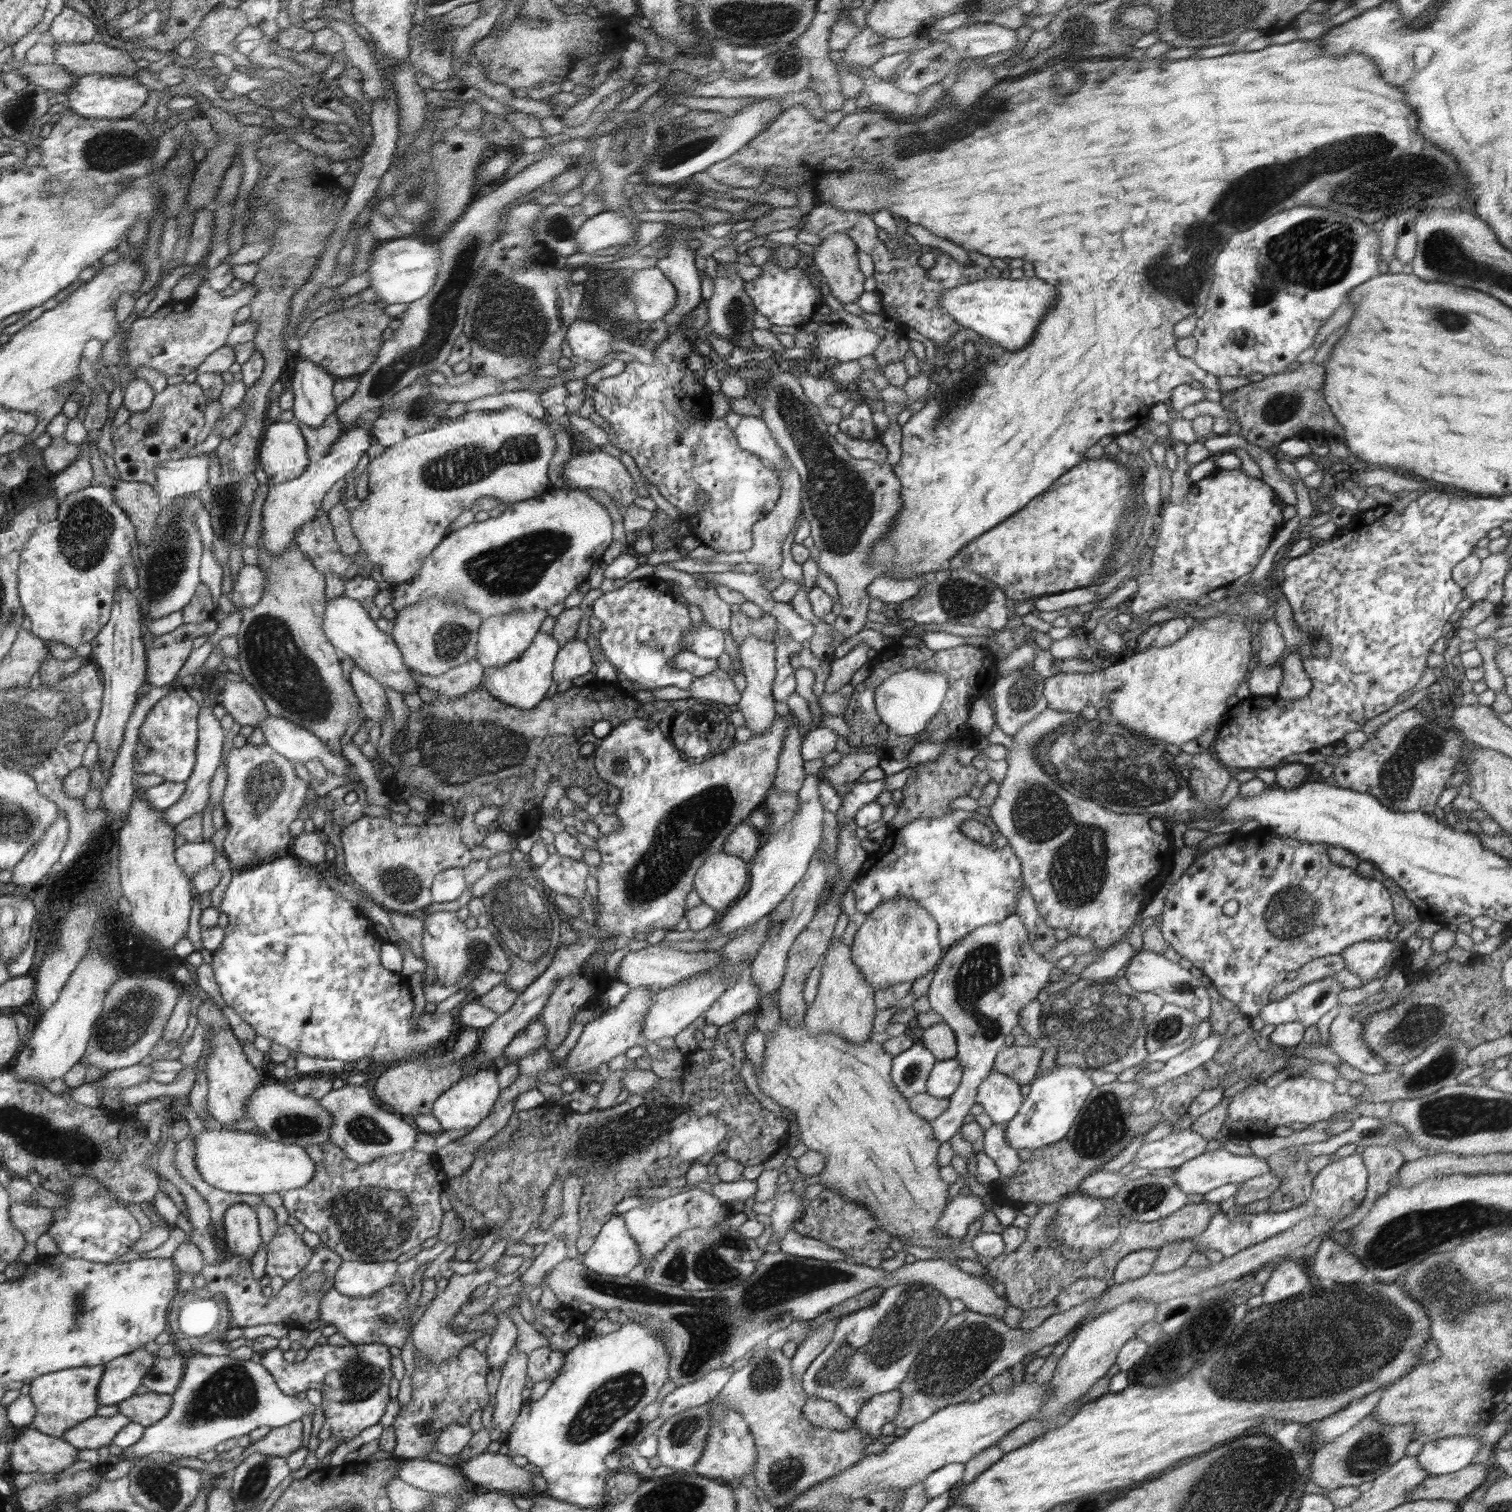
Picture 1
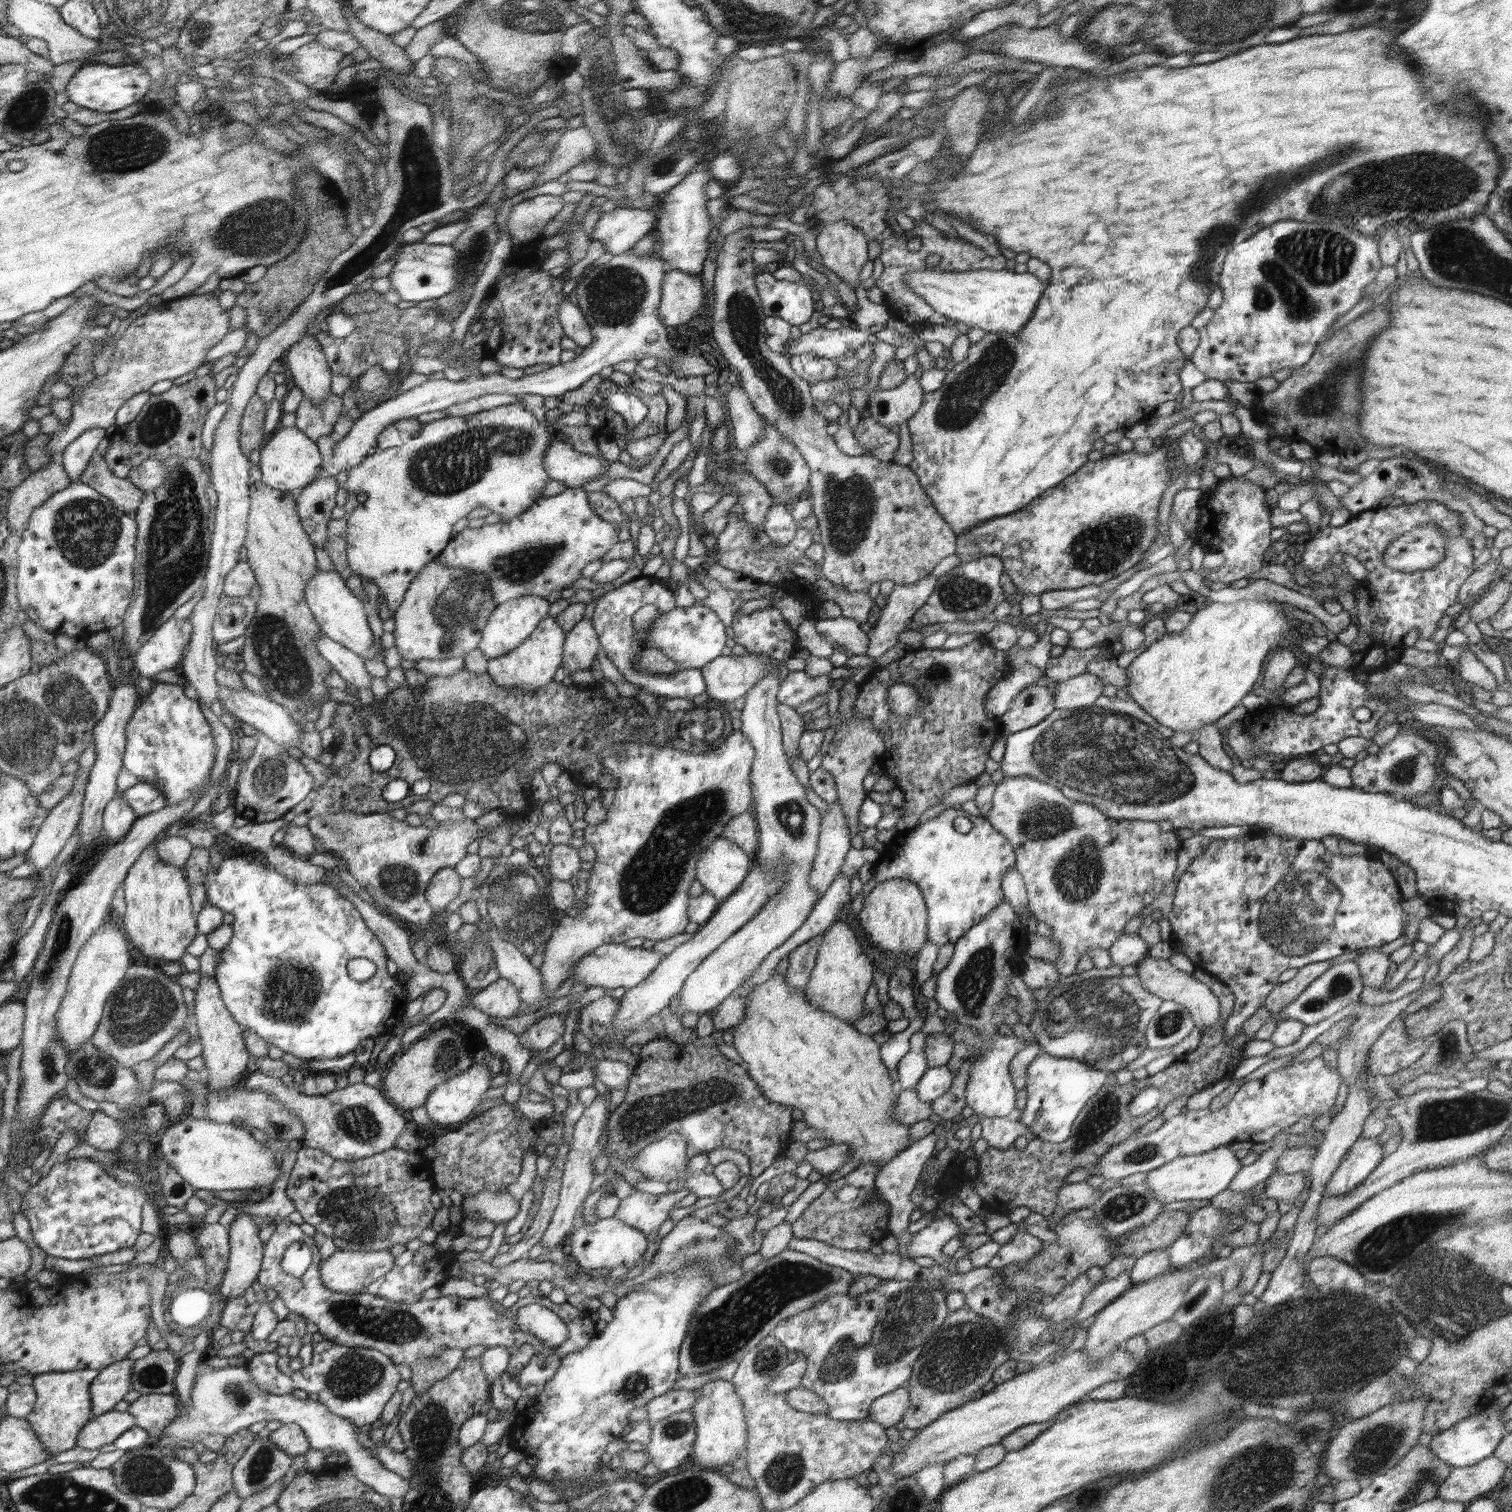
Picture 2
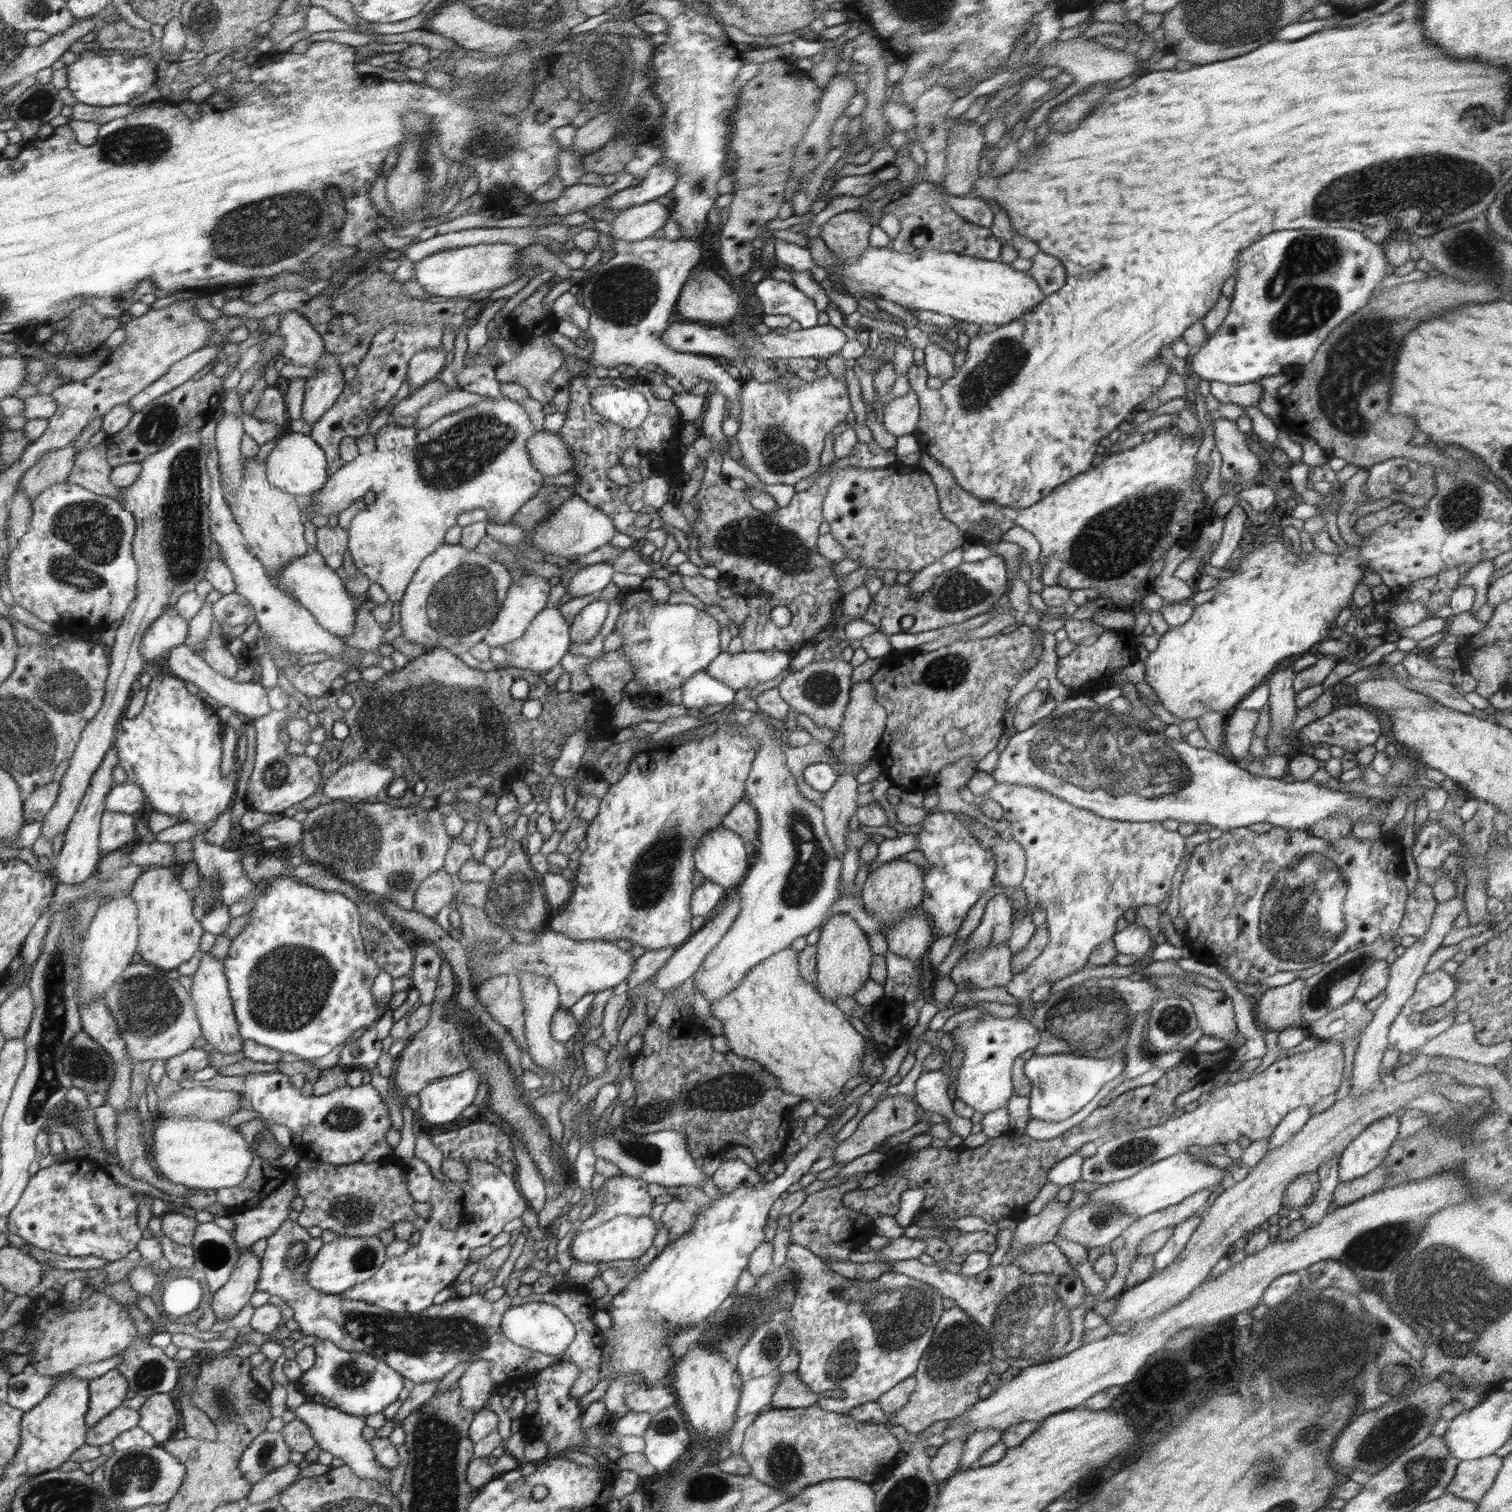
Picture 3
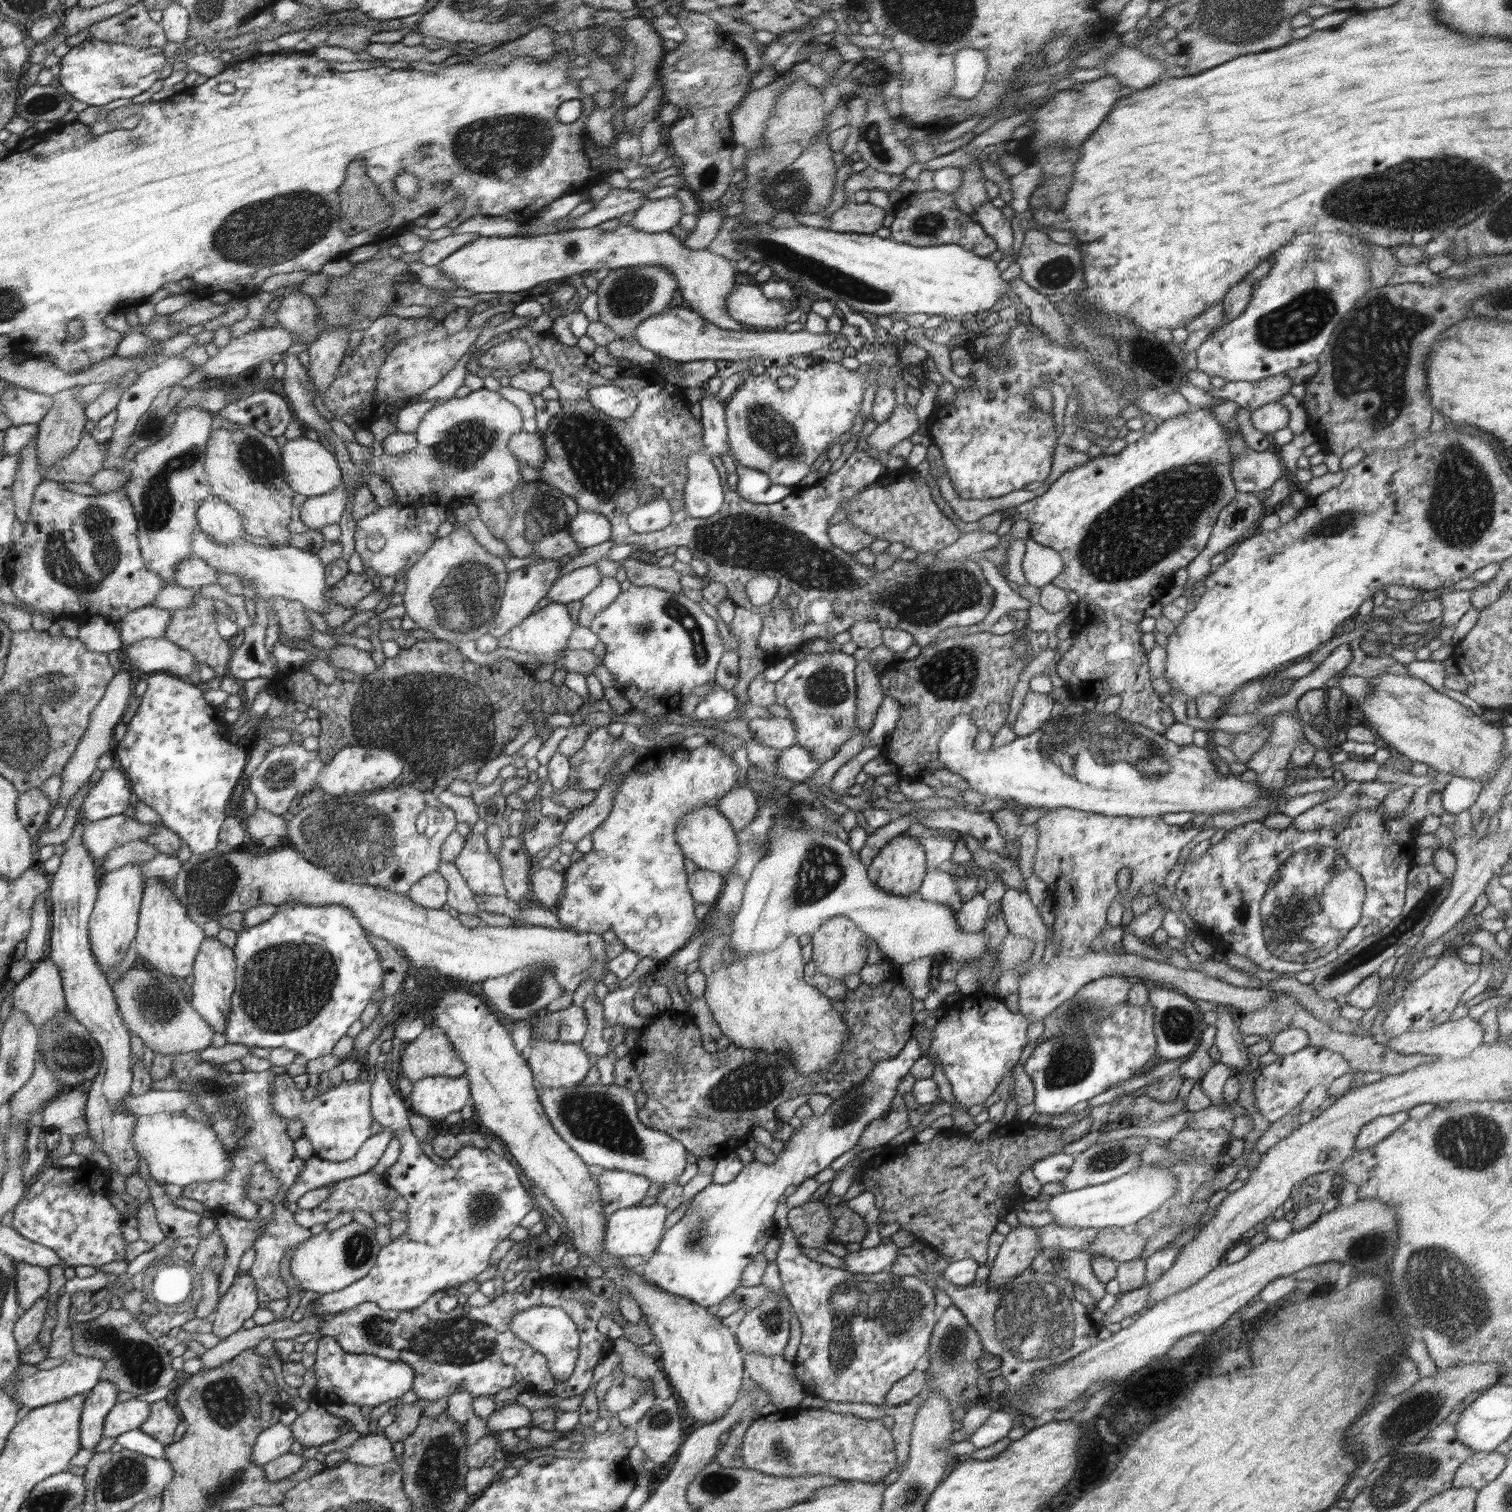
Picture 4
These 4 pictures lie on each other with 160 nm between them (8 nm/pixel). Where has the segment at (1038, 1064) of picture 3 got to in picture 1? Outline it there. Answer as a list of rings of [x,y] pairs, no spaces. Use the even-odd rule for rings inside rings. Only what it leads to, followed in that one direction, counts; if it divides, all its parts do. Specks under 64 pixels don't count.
[[[1057,1065],[1051,1070],[1040,1070],[1030,1088],[1030,1094],[1023,1101],[1020,1111],[1006,1126],[1006,1141],[1016,1151],[1028,1149],[1034,1152],[1064,1139],[1075,1125],[1082,1106],[1096,1088],[1096,1084],[1089,1077],[1088,1069]]]

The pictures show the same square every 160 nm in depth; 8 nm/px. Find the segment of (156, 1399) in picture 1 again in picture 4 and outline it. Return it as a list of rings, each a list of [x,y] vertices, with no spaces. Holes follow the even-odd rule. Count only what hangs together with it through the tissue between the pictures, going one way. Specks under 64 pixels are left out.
[[[166,1399],[150,1403],[150,1416],[139,1428],[159,1440],[162,1444],[169,1445],[174,1442],[176,1426],[180,1424],[180,1416],[176,1410],[166,1402]]]

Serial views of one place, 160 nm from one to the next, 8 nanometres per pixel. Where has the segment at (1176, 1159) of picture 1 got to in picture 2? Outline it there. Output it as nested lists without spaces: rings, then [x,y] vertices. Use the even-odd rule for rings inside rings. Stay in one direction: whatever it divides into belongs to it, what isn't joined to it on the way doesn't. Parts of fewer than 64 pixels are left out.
[[[1315,1057],[1308,1062],[1290,1062],[1286,1067],[1276,1069],[1262,1079],[1254,1079],[1244,1083],[1226,1106],[1220,1108],[1220,1111],[1212,1113],[1209,1107],[1205,1110],[1189,1111],[1187,1114],[1181,1113],[1174,1116],[1174,1118],[1165,1122],[1161,1128],[1158,1128],[1155,1132],[1150,1132],[1150,1134],[1137,1137],[1136,1135],[1139,1132],[1136,1132],[1128,1140],[1116,1144],[1110,1151],[1106,1152],[1106,1155],[1096,1160],[1096,1165],[1088,1165],[1086,1168],[1097,1167],[1094,1174],[1102,1175],[1104,1180],[1108,1178],[1120,1180],[1142,1176],[1172,1162],[1178,1157],[1204,1154],[1216,1150],[1216,1148],[1231,1145],[1234,1142],[1259,1143],[1272,1141],[1280,1131],[1297,1124],[1302,1118],[1319,1117],[1329,1112],[1334,1107],[1342,1081],[1343,1078],[1336,1070],[1329,1069],[1322,1057]]]

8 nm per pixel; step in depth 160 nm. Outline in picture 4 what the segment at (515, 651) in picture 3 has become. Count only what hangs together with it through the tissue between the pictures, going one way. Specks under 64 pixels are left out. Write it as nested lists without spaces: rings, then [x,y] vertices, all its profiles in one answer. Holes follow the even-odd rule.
[[[552,602],[545,608],[538,610],[535,614],[522,621],[510,632],[502,636],[500,648],[512,649],[516,652],[528,652],[530,655],[546,656],[564,651],[569,645],[569,640],[573,636],[574,627],[578,626],[570,615],[568,606]]]

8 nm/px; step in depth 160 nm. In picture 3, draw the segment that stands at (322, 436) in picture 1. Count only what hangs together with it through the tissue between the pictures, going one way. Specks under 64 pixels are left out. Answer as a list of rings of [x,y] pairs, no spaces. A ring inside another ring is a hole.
[[[325,350],[325,354],[316,366],[324,366],[324,371],[316,371],[316,375],[305,381],[305,393],[302,405],[302,420],[314,425],[330,410],[344,390],[344,368],[338,364],[335,352]]]

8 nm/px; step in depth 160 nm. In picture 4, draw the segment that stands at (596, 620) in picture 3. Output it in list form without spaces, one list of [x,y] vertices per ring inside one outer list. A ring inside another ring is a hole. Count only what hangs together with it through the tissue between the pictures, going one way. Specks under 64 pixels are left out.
[[[603,576],[600,586],[588,593],[581,600],[581,609],[578,616],[577,625],[590,628],[594,624],[594,619],[602,613],[602,610],[610,607],[617,596],[621,594],[620,583],[614,577]]]

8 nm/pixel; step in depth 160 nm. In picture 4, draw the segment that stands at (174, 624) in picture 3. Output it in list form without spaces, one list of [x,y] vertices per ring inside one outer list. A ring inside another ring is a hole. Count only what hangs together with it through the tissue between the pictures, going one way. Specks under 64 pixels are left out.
[[[150,605],[138,608],[120,620],[121,642],[126,646],[145,639],[162,639],[170,619],[172,611]]]

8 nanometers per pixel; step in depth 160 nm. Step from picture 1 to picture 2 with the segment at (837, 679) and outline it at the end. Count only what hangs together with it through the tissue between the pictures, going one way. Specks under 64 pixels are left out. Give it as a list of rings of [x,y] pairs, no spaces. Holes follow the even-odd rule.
[[[930,574],[911,585],[896,585],[887,595],[887,604],[880,612],[878,624],[868,633],[868,658],[878,659],[898,644],[898,636],[906,630],[914,614],[928,600],[939,578]]]

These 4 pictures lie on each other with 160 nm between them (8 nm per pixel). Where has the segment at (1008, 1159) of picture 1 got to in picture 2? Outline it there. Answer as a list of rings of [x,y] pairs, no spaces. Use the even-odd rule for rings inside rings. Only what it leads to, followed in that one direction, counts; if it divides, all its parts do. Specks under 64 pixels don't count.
[[[987,1118],[980,1121],[982,1125],[982,1139],[988,1142],[989,1147],[1002,1152],[1010,1149],[1018,1137],[1025,1135],[1026,1128],[1014,1119],[1009,1118]]]

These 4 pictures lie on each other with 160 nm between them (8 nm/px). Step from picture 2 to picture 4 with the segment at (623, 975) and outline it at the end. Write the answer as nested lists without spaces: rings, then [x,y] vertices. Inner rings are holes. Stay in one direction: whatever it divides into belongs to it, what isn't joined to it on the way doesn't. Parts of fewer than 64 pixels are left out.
[[[282,843],[268,849],[264,856],[242,852],[193,854],[183,863],[176,880],[170,884],[174,896],[189,909],[192,920],[198,924],[217,921],[224,915],[244,912],[258,904],[344,905],[358,916],[364,929],[387,940],[399,948],[411,962],[412,971],[403,983],[402,990],[411,993],[416,987],[416,972],[420,968],[434,968],[436,972],[466,982],[476,983],[486,979],[512,974],[535,964],[549,966],[555,979],[563,988],[559,999],[548,1005],[548,1012],[572,1006],[572,994],[587,978],[595,982],[606,976],[607,944],[602,935],[594,932],[576,932],[568,929],[546,928],[515,923],[510,927],[483,925],[476,928],[464,926],[443,909],[422,908],[408,896],[354,884],[337,879],[325,868],[318,868],[306,860],[300,851]]]

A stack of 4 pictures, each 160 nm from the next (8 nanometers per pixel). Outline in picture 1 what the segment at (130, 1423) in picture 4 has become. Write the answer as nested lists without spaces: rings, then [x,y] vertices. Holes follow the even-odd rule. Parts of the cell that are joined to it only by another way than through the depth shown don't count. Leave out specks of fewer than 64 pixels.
[[[120,1413],[112,1417],[96,1415],[75,1424],[65,1432],[63,1439],[69,1441],[78,1450],[98,1450],[103,1446],[113,1444],[118,1432],[130,1421],[129,1417]]]

